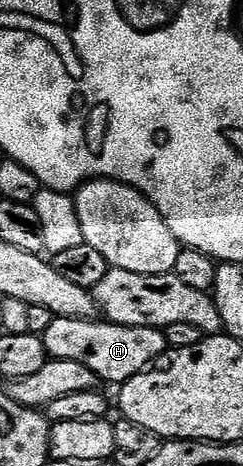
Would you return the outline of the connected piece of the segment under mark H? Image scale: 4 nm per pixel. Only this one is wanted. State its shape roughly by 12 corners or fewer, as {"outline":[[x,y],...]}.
{"outline":[[54,317],[42,334],[55,360],[114,384],[167,353],[157,326]]}

